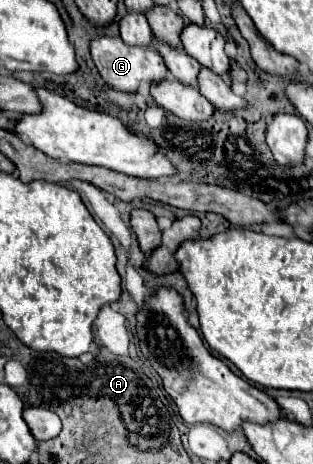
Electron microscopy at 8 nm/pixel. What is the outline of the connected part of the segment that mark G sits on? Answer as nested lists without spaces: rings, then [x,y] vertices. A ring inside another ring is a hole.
[[[101,36],[95,38],[91,42],[91,58],[101,74],[101,78],[105,80],[107,86],[111,86],[113,90],[121,90],[121,92],[135,92],[139,88],[141,82],[163,82],[169,78],[169,70],[163,62],[163,56],[157,54],[153,48],[133,48],[123,44],[121,38],[111,38],[111,36]]]

